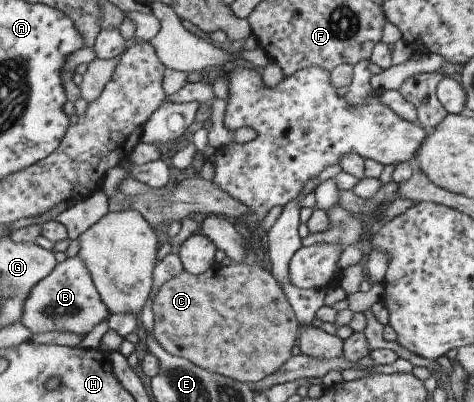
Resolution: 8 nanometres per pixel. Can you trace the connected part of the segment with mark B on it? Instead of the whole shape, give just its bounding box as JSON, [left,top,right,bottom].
[21,255,112,334]

